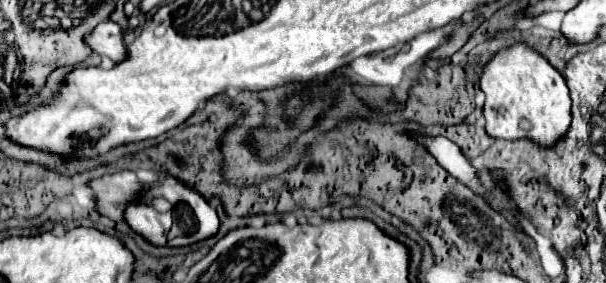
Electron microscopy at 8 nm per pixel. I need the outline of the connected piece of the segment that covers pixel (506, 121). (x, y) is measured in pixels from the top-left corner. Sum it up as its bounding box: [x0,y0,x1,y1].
[480,44,570,148]

